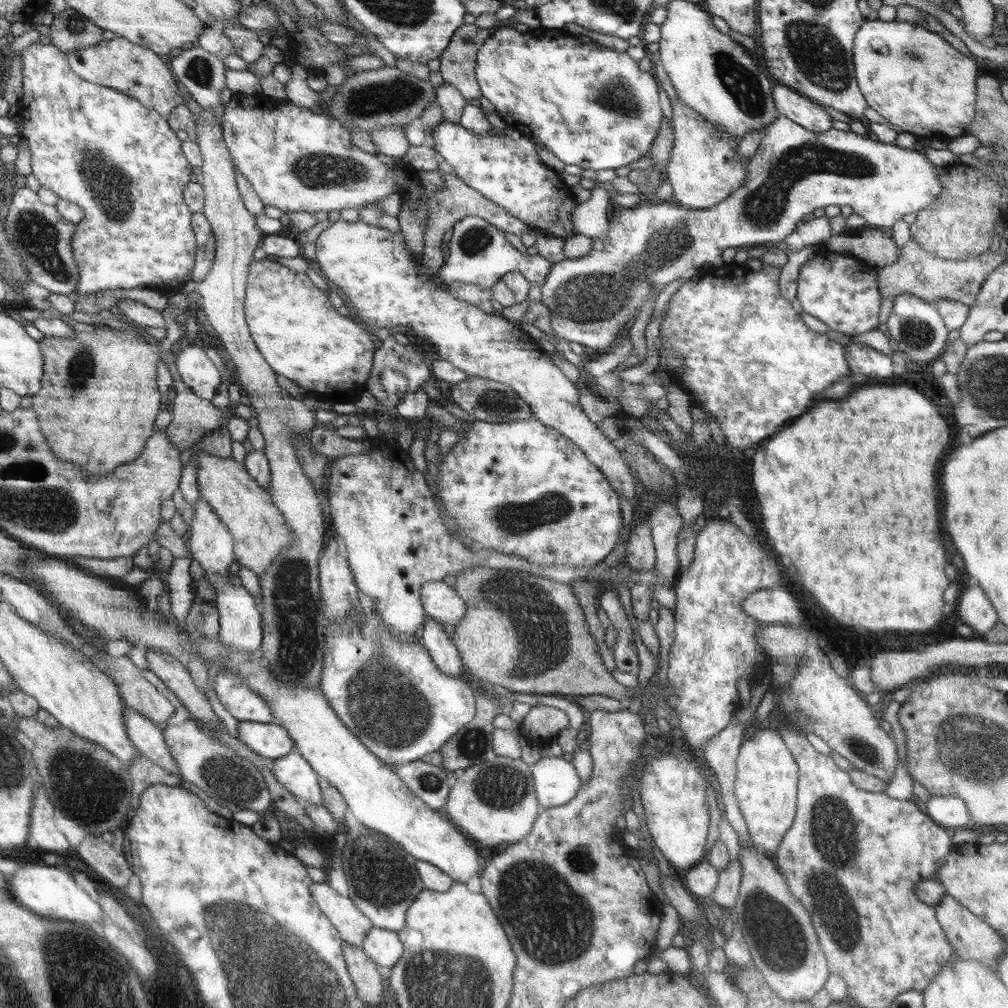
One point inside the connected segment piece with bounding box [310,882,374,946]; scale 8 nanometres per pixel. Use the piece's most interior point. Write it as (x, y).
(353, 925)

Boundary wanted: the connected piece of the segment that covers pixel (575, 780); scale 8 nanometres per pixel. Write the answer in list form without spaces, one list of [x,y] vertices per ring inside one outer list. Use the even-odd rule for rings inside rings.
[[[542,757],[533,764],[531,775],[535,779],[535,791],[545,808],[564,806],[572,800],[581,787],[581,778],[578,776],[575,766],[566,759],[560,757]]]

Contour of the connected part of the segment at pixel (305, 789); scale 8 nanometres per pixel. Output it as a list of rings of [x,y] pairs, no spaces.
[[[288,753],[282,758],[273,759],[273,775],[294,796],[305,802],[323,806],[319,774],[300,753]]]

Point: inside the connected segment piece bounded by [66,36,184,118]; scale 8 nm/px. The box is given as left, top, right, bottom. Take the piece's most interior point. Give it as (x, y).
(118, 63)

